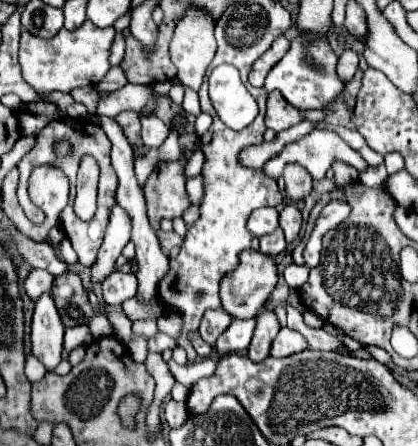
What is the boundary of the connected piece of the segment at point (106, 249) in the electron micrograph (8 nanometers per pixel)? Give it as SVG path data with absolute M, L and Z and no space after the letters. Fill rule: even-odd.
M116 203L110 211L110 221L108 221L108 227L106 227L104 243L98 251L96 263L92 267L92 279L94 281L106 279L114 271L114 261L122 253L124 245L130 241L130 233L132 233L132 219Z

